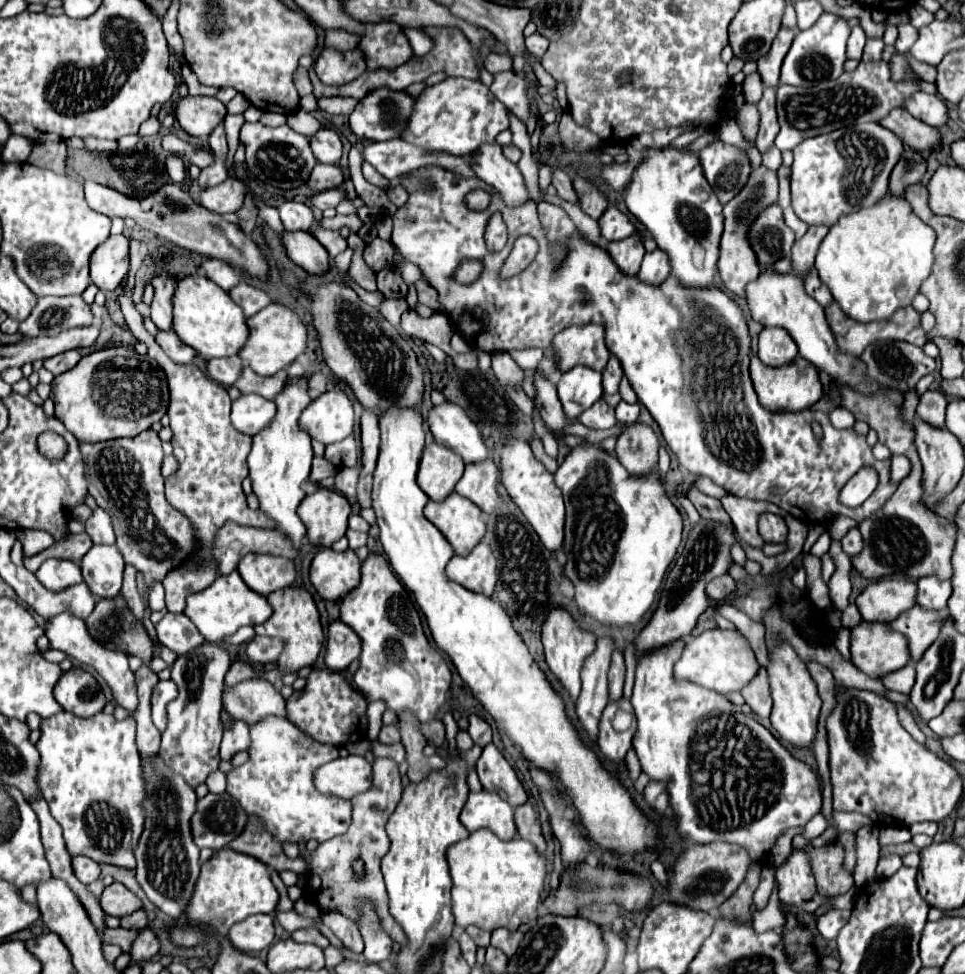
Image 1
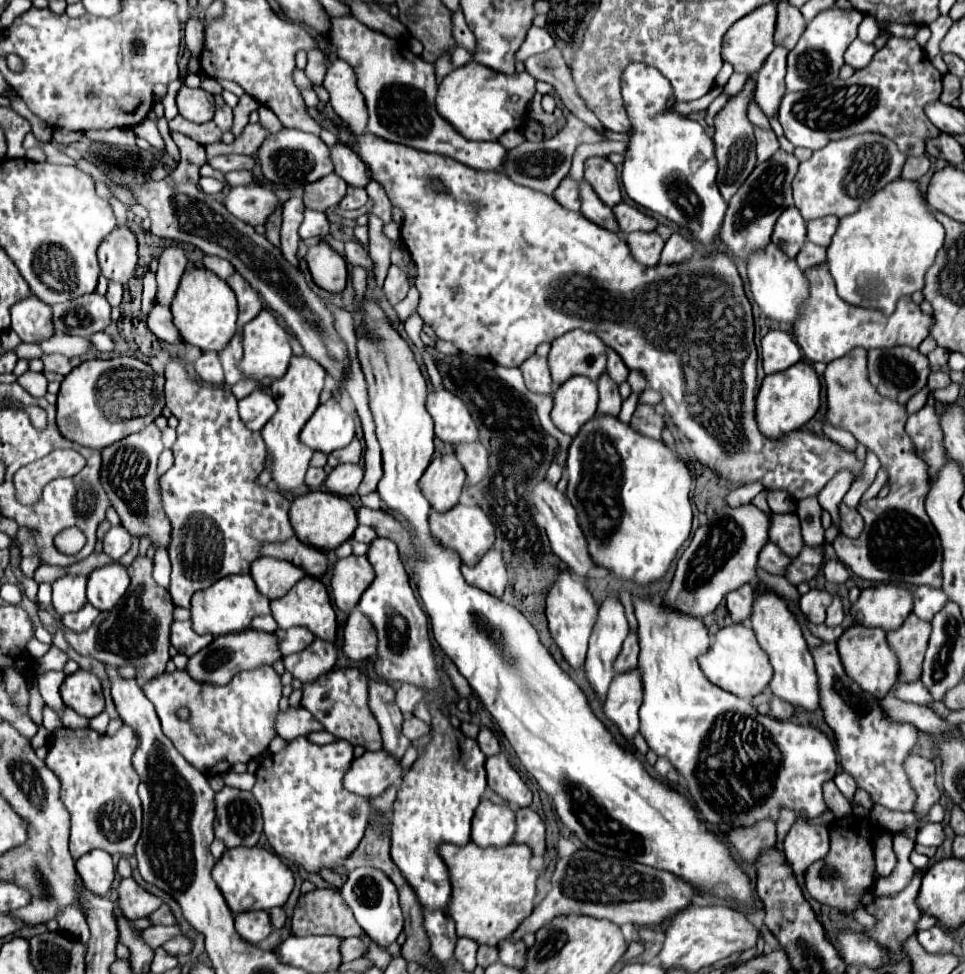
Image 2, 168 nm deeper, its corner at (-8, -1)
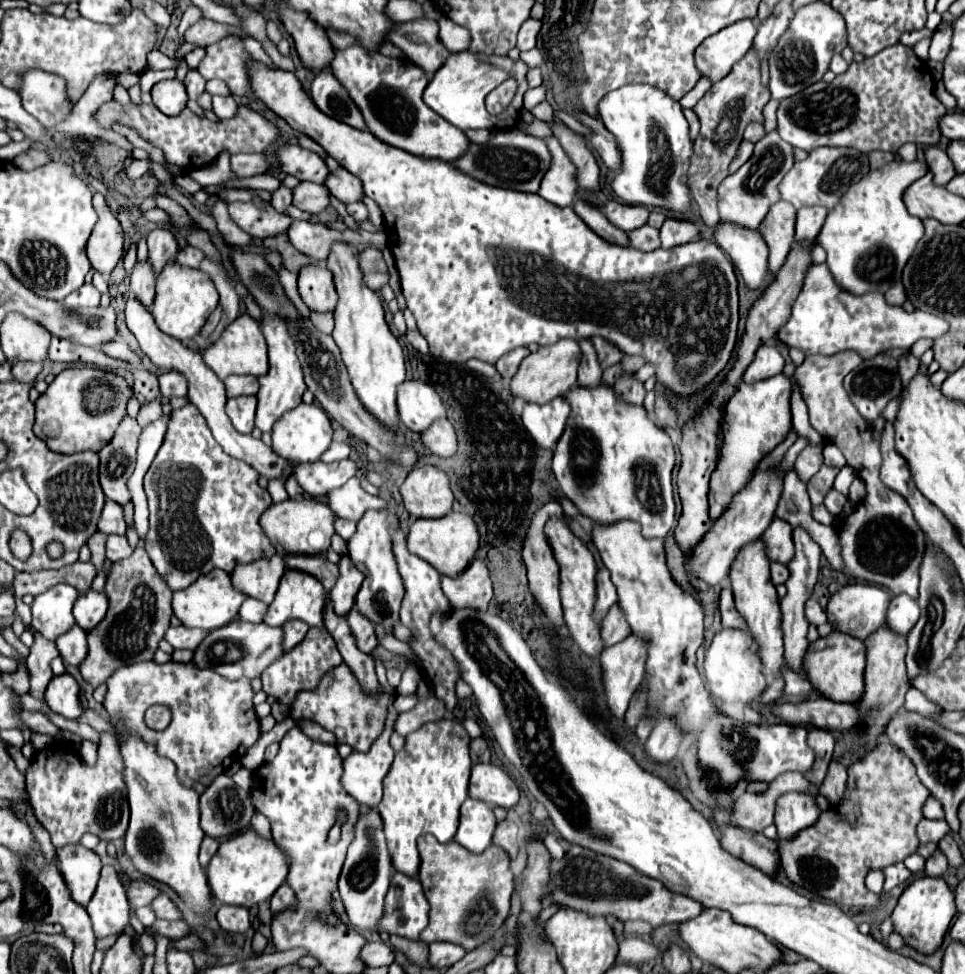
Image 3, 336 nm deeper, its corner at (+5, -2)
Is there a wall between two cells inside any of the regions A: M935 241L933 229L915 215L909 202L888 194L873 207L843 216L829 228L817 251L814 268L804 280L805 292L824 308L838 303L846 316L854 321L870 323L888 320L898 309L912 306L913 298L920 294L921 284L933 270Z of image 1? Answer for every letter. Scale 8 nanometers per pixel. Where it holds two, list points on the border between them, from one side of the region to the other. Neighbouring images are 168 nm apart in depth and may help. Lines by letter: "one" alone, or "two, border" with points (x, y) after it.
A: two, border (814, 268), (819, 279), (829, 289), (834, 301)

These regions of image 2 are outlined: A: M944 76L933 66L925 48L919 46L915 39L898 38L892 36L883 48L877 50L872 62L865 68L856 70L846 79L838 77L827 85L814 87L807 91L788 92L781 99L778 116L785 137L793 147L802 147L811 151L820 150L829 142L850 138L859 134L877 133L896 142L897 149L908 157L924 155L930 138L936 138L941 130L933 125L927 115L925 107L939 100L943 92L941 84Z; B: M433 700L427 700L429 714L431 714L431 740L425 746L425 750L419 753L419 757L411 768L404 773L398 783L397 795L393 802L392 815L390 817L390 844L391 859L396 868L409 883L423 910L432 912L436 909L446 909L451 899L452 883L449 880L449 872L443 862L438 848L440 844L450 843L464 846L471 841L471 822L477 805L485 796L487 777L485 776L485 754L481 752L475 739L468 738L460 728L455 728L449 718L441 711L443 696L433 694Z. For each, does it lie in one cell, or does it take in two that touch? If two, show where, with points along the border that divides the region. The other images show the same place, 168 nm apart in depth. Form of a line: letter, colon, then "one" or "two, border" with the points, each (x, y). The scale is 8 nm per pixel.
A: one
B: one

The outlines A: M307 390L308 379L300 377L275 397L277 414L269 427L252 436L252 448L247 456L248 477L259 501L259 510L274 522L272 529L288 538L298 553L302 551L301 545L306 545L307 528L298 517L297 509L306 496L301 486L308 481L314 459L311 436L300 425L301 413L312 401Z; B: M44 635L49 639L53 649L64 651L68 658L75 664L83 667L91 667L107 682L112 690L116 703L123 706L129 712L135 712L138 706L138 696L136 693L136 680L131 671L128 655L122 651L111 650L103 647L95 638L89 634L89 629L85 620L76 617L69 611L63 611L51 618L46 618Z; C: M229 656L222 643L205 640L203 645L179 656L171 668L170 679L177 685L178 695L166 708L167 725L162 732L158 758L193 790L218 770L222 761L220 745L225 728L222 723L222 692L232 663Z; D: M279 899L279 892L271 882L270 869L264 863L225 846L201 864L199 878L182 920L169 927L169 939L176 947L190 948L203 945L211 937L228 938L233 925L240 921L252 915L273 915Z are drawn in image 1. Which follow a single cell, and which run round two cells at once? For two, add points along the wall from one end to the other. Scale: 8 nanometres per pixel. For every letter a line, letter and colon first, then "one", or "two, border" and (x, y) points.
A: one
B: one
C: one
D: one

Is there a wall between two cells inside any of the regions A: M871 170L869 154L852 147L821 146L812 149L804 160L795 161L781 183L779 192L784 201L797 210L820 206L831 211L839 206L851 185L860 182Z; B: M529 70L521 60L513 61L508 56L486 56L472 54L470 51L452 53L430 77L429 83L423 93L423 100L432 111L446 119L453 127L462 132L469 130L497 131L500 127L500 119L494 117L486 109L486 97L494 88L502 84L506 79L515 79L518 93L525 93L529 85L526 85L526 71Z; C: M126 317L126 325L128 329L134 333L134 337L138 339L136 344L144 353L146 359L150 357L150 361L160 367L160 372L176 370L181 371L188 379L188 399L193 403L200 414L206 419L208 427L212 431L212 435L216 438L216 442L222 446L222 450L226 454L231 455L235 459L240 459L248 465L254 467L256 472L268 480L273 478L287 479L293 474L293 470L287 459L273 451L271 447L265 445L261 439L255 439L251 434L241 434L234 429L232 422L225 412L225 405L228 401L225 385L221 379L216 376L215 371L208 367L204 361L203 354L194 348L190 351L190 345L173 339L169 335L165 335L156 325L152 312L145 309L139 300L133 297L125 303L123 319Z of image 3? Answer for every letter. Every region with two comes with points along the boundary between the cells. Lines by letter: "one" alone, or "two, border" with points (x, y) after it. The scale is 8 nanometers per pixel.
A: one
B: one
C: one

